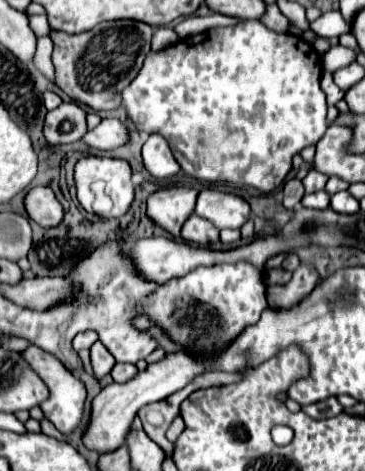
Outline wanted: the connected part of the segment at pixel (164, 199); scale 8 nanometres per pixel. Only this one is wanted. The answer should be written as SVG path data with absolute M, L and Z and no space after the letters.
M189 187L159 189L147 199L147 217L177 241L181 241L179 231L187 217L193 213L197 191Z

